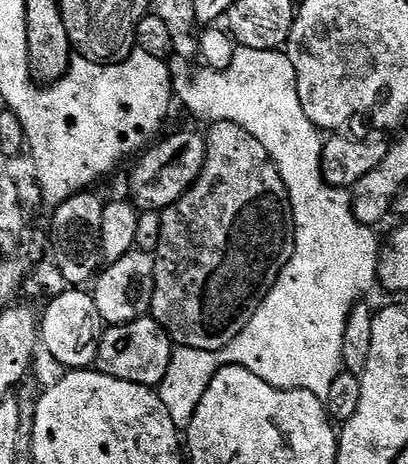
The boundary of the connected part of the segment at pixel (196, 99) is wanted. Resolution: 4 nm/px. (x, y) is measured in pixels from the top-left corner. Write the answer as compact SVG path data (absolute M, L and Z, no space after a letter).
M237 46L226 69L201 69L196 72L192 66L188 61L171 64L173 96L179 106L181 103L194 118L205 119L208 125L222 121L242 125L250 137L264 146L282 177L288 194L288 206L292 208L292 255L262 305L258 305L254 317L250 317L246 329L234 337L229 347L223 347L221 351L199 351L177 346L173 350L170 369L166 369L166 377L162 377L158 390L162 405L166 405L166 410L170 412L170 421L174 421L178 429L188 428L194 417L194 409L198 409L198 401L202 401L202 393L206 393L210 381L222 368L232 364L250 369L262 377L262 381L283 391L309 391L319 399L327 400L336 378L342 375L342 337L348 315L363 300L360 298L372 286L377 286L376 270L382 246L381 240L376 240L376 231L355 219L351 194L343 187L332 187L324 179L320 167L322 135L310 117L306 117L306 109L302 109L294 67L283 50L263 51Z

